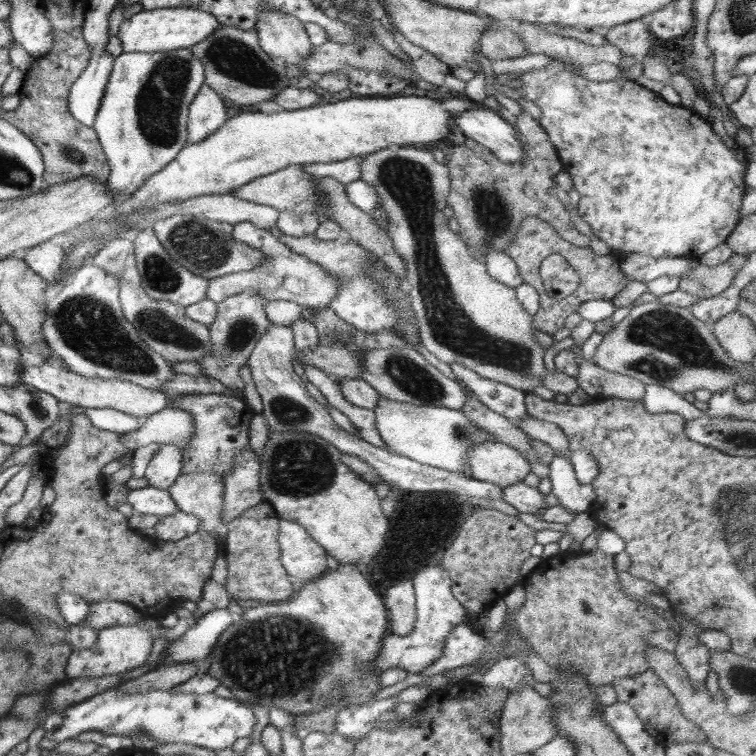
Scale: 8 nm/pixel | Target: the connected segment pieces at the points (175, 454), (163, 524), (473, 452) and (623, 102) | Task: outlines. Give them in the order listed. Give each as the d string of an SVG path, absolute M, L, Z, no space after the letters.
M163 444L156 452L146 468L145 478L147 486L167 490L182 471L182 449L180 447Z
M178 511L170 516L159 517L159 521L153 527L158 541L175 541L198 531L199 518L193 514Z
M495 440L475 444L467 452L470 476L502 488L523 482L531 472L529 462L511 446Z
M560 59L551 60L544 68L529 70L524 74L515 74L513 77L520 87L520 94L526 100L531 100L540 107L542 116L538 121L542 128L547 132L551 143L557 150L560 162L563 164L563 170L568 172L573 180L574 190L582 194L577 206L580 217L587 222L592 232L598 239L604 240L611 249L612 255L619 261L630 254L644 254L644 256L659 257L690 257L700 258L705 253L714 249L718 244L726 242L729 235L736 230L738 222L742 220L740 215L740 206L744 200L747 184L744 177L747 171L747 165L744 161L737 159L724 145L724 141L716 134L712 125L702 118L695 110L688 109L680 105L670 105L664 101L660 94L642 87L634 80L622 76L614 80L603 80L596 82L588 80L577 72L577 66L565 64Z

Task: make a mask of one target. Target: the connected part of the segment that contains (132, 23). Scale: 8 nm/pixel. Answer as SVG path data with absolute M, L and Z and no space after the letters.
M159 8L142 10L122 21L117 37L122 43L123 52L164 52L165 50L178 50L194 46L198 41L210 36L220 25L215 16L196 10L195 8Z

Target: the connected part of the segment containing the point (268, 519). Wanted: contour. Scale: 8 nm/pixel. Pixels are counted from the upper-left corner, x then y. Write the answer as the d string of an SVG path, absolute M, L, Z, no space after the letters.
M262 500L227 524L228 532L222 542L228 569L225 587L234 600L274 603L290 599L293 579L281 563L281 550L277 539L279 519L272 506Z

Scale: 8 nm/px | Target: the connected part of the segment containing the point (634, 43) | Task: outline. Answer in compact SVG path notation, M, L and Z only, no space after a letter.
M640 19L610 27L605 39L624 55L633 56L637 62L641 62L656 43L647 24Z

